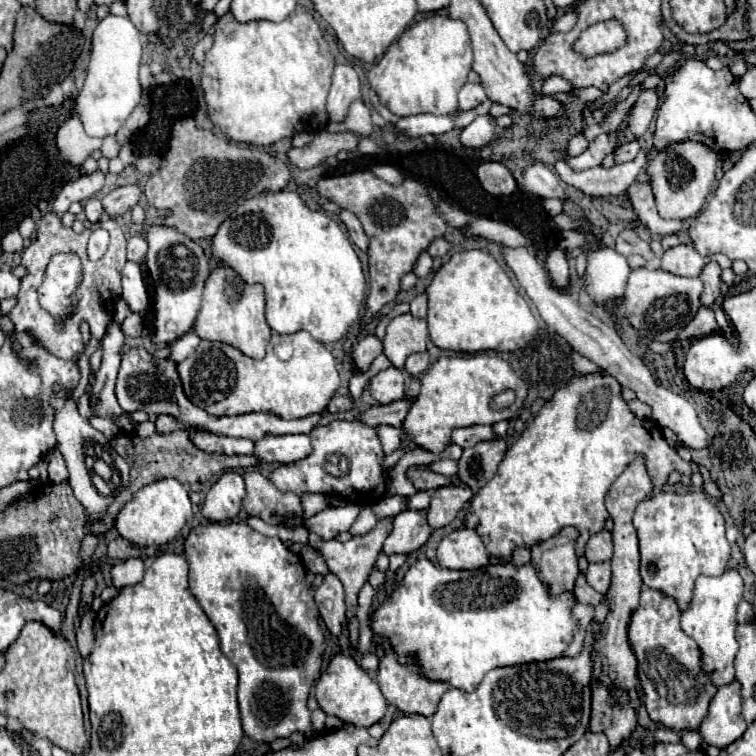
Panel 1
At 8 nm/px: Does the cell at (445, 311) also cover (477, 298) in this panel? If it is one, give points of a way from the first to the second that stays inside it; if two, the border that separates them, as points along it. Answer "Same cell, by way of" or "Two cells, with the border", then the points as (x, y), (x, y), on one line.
Same cell, by way of (461, 304)

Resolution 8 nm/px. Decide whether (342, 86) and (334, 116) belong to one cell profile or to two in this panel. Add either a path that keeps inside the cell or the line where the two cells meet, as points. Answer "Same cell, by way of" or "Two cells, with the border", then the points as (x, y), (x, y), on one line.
Same cell, by way of (338, 101)

